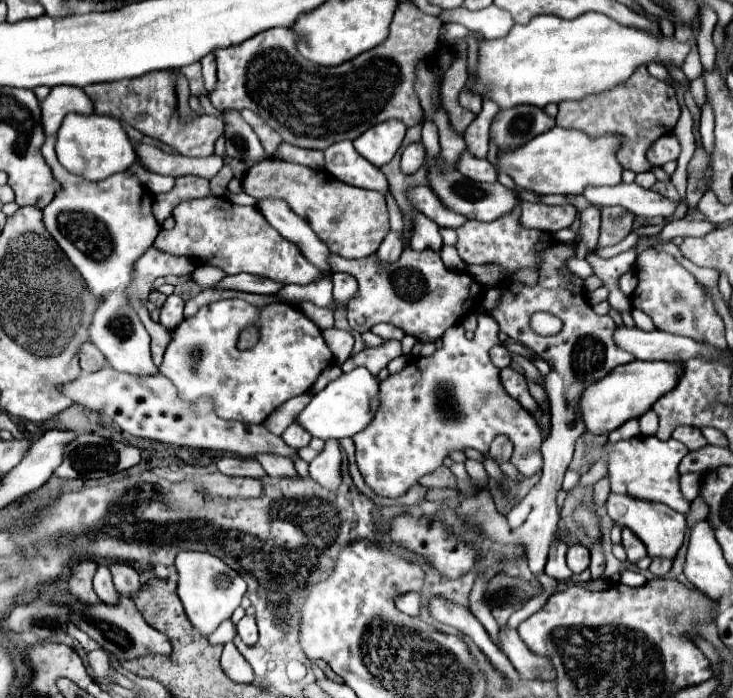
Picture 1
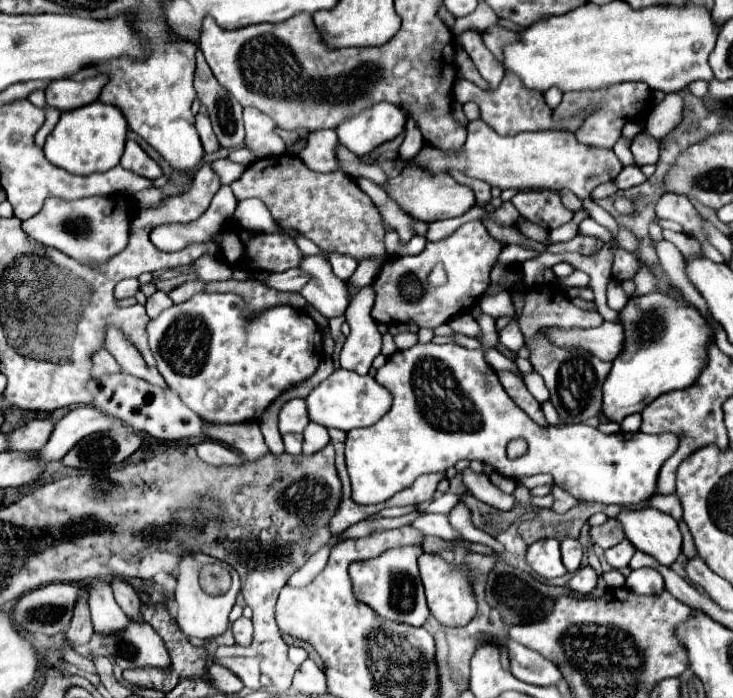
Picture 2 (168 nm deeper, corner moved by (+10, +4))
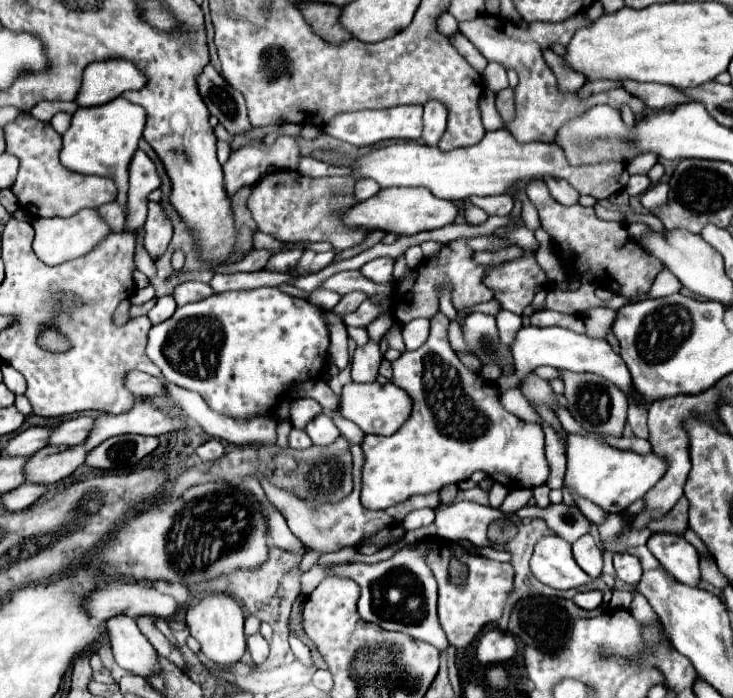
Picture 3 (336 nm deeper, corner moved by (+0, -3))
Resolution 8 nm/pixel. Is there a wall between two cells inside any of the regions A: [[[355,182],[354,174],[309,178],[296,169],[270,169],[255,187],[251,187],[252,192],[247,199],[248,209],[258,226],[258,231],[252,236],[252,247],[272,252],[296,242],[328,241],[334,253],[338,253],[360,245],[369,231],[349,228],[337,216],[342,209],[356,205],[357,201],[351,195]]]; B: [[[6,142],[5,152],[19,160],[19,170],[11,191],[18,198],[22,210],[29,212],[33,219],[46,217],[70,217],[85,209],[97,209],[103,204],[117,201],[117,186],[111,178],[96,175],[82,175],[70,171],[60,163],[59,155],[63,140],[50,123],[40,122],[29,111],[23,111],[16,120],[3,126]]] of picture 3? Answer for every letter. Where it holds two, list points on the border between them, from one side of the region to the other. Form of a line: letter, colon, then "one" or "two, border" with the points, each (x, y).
A: two, border (258, 231), (267, 233), (283, 243), (286, 241), (291, 243)
B: one

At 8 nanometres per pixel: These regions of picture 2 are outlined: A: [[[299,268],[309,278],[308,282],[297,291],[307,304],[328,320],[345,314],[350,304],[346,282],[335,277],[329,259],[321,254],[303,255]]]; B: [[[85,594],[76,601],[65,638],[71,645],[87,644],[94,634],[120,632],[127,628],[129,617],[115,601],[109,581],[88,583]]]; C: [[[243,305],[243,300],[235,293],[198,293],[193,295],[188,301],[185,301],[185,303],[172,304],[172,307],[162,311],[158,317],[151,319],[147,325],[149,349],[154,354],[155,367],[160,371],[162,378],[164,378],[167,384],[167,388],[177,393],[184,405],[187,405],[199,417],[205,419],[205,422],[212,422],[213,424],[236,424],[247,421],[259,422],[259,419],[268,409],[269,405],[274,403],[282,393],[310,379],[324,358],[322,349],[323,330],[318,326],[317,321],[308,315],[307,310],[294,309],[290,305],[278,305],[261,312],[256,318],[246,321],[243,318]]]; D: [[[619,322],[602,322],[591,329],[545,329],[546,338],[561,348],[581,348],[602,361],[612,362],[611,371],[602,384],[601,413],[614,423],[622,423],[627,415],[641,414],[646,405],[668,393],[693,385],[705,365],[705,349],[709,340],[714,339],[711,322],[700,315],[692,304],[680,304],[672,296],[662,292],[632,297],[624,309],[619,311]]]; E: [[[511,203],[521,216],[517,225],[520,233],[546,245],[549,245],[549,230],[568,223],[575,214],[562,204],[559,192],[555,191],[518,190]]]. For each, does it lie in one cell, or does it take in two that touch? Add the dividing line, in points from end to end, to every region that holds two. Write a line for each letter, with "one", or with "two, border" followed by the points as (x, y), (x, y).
A: one
B: two, border (85, 593), (92, 628), (95, 633)
C: one
D: two, border (619, 321), (624, 330), (625, 342), (621, 351), (613, 359), (613, 362)
E: two, border (521, 218), (529, 219), (549, 229)

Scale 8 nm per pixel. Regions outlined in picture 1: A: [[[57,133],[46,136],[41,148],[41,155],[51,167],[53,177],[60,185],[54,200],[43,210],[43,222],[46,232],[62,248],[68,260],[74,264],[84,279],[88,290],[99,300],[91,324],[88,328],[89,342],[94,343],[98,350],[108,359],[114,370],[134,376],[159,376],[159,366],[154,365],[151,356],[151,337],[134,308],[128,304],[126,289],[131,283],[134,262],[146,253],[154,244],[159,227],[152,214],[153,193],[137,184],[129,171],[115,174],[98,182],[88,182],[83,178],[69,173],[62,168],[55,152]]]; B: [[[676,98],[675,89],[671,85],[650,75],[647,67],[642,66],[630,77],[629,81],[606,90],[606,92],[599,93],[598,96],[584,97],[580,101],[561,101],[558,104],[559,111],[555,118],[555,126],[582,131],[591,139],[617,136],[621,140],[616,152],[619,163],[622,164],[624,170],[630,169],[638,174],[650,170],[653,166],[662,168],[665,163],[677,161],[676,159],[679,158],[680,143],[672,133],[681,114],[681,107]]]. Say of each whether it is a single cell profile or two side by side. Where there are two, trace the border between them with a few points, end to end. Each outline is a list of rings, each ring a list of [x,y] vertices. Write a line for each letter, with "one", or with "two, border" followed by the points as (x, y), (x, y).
A: one
B: two, border (671, 132), (662, 134), (647, 149), (645, 158), (652, 166)

